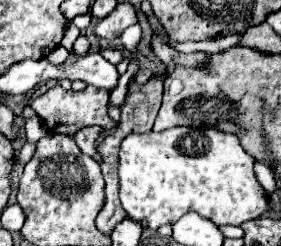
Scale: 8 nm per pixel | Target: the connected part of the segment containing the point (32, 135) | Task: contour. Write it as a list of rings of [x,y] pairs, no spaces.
[[[34,116],[25,122],[26,140],[31,143],[37,143],[40,138],[44,137],[48,130],[39,116]]]

